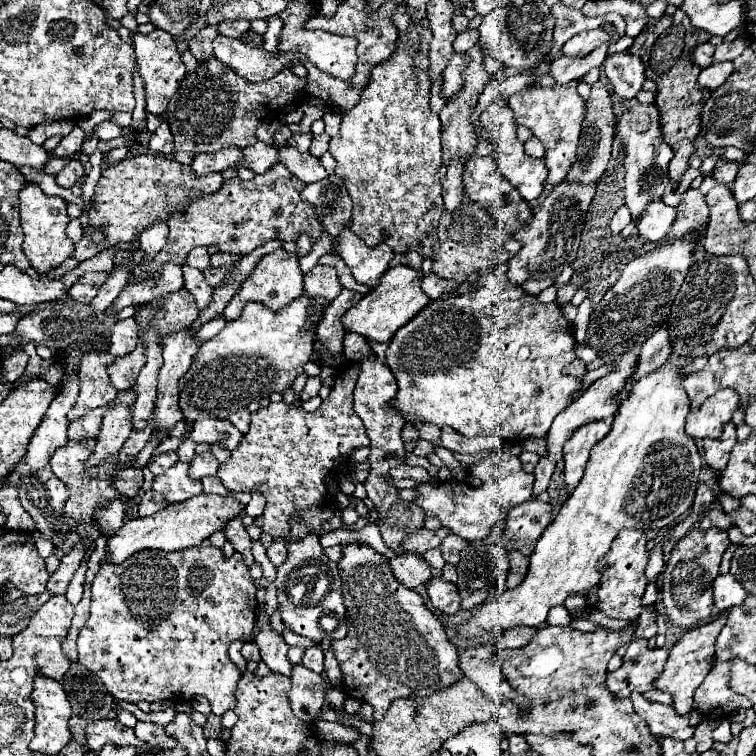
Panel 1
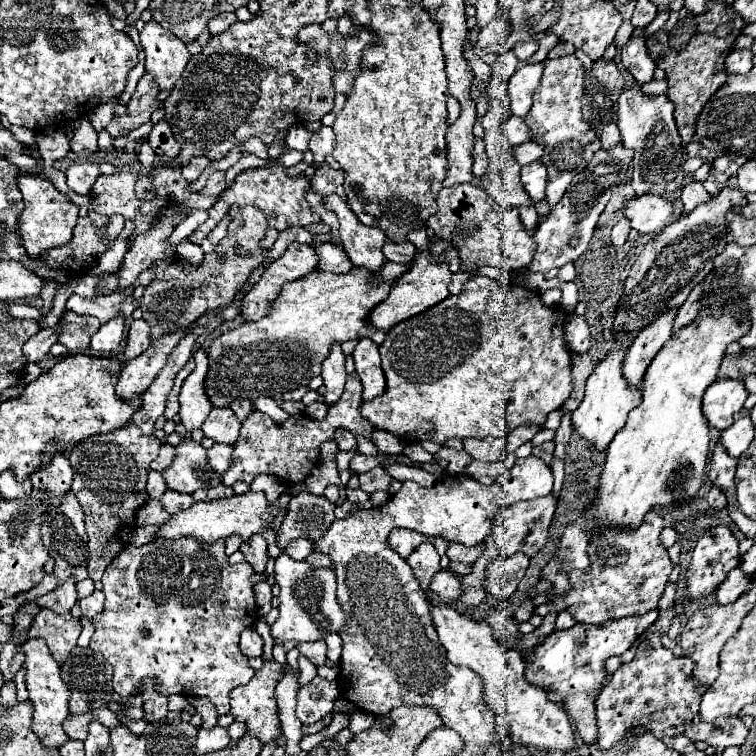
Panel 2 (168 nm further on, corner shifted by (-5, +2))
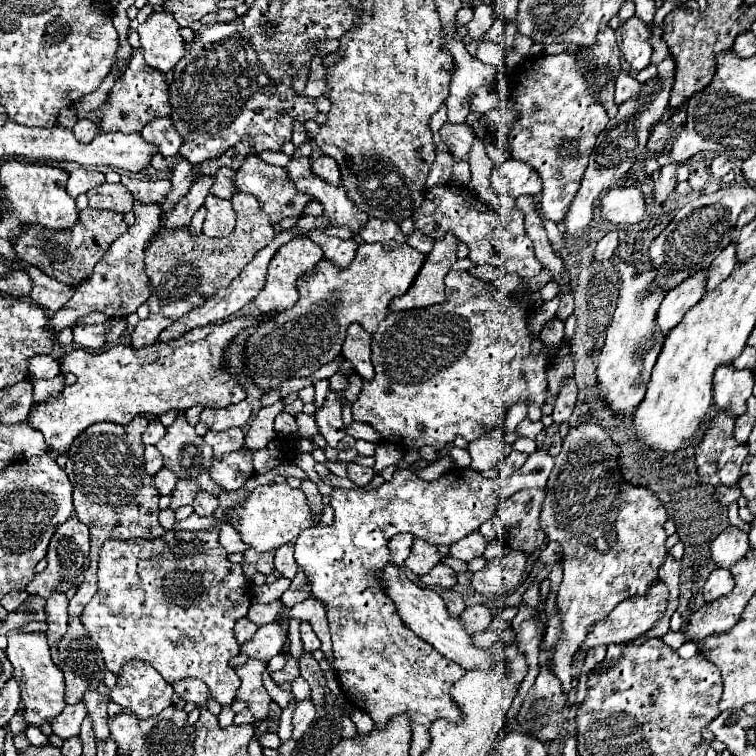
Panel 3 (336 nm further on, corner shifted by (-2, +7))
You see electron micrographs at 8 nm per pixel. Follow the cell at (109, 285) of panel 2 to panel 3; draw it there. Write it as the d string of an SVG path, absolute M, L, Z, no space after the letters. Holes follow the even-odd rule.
M156 203L136 205L134 211L136 211L136 223L110 245L106 255L96 263L92 277L88 277L82 285L76 287L70 303L64 309L60 309L58 313L54 313L54 317L50 321L54 331L74 325L76 319L80 319L92 311L100 311L110 319L124 319L130 313L136 313L136 309L148 301L150 281L144 271L144 251L160 227L160 207Z

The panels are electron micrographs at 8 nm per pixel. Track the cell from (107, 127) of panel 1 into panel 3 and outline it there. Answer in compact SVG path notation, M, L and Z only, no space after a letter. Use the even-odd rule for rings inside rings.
M142 47L132 51L132 61L122 75L122 79L116 81L114 89L110 91L110 97L106 101L106 107L102 111L102 121L100 129L110 133L110 131L120 131L120 133L140 133L146 123L150 123L156 117L170 117L170 93L168 93L168 83L164 73L158 73L158 69L146 65Z

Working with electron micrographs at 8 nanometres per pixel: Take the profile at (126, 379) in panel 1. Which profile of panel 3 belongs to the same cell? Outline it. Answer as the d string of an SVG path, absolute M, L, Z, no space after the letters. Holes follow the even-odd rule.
M236 193L234 211L238 215L236 229L224 239L212 239L204 233L192 235L188 227L176 231L160 231L154 235L146 249L146 273L150 275L152 283L148 305L152 313L180 319L192 309L204 305L204 301L220 287L228 287L238 277L242 267L250 263L252 257L274 239L274 227L252 195Z

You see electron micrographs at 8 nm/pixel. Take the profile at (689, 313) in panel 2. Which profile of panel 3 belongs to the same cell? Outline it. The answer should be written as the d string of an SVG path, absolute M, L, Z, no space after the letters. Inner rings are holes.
M728 245L714 261L712 265L708 267L708 289L714 289L720 281L724 281L732 271L734 267L738 265L738 259L736 259L736 245Z

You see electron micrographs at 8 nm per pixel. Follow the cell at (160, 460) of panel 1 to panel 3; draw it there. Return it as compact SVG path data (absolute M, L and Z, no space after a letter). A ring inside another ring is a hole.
M146 445L144 449L144 467L150 475L158 473L164 465L162 465L162 455L158 453L158 449L154 445Z

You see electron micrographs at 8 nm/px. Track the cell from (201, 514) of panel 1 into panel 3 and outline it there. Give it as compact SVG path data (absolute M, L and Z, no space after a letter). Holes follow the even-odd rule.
M286 483L256 487L240 507L228 511L228 517L234 519L234 527L242 535L242 541L260 553L274 551L286 543L294 543L300 531L318 525L302 489L292 489Z

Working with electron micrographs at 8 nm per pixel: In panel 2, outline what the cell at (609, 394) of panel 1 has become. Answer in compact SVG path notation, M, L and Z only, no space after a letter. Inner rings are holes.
M667 310L661 314L655 322L645 326L633 340L633 344L627 348L623 358L623 374L629 386L637 386L637 382L643 378L647 366L655 358L655 354L663 348L663 344L671 338L673 318L677 310Z

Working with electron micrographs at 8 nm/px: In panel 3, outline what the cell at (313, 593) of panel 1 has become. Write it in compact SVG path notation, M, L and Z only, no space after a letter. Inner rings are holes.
M278 623L262 625L256 635L246 641L246 645L240 645L240 655L248 659L260 659L270 661L274 655L282 651L282 643L286 641L286 629Z

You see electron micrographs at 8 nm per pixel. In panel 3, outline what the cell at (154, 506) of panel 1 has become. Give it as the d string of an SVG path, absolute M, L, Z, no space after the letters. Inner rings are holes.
M180 479L176 483L176 489L172 493L172 503L170 503L170 509L178 509L182 505L190 505L196 497L196 493L200 491L200 487L194 483L194 481L186 481L186 479Z

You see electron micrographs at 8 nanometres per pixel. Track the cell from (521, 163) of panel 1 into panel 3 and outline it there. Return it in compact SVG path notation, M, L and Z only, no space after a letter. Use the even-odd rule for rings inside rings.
M510 159L492 169L490 187L496 195L516 199L520 195L538 195L542 191L542 179L530 165Z

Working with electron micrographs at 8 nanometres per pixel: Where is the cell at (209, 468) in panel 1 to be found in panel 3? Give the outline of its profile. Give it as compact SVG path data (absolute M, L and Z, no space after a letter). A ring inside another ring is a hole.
M240 427L222 431L222 433L218 433L218 431L208 431L208 433L204 435L204 441L206 441L208 445L212 445L212 449L214 449L214 459L222 459L222 455L242 449L242 445L244 445L244 431L242 431Z

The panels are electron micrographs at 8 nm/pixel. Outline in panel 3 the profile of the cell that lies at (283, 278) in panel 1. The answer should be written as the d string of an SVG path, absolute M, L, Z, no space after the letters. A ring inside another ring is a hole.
M308 235L304 237L294 237L290 243L286 243L284 247L278 249L278 253L274 255L274 259L270 261L268 267L268 277L266 277L266 287L260 291L260 295L254 299L256 307L260 309L260 313L270 313L270 311L284 311L290 309L296 301L298 301L298 289L296 289L296 281L298 277L306 277L306 273L314 273L318 261L324 257L322 249L318 245L314 245L314 241L310 241Z

